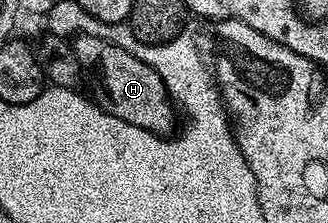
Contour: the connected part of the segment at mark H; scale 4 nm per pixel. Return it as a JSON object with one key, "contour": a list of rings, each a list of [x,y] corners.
{"contour":[[[91,31],[80,32],[83,34],[74,39],[73,46],[81,69],[87,77],[91,76],[89,96],[96,106],[133,127],[160,135],[174,134],[177,129],[176,110],[161,75],[157,75],[157,71],[148,63],[137,59],[137,55],[125,51],[125,47],[106,41],[94,32],[87,32]]]}

